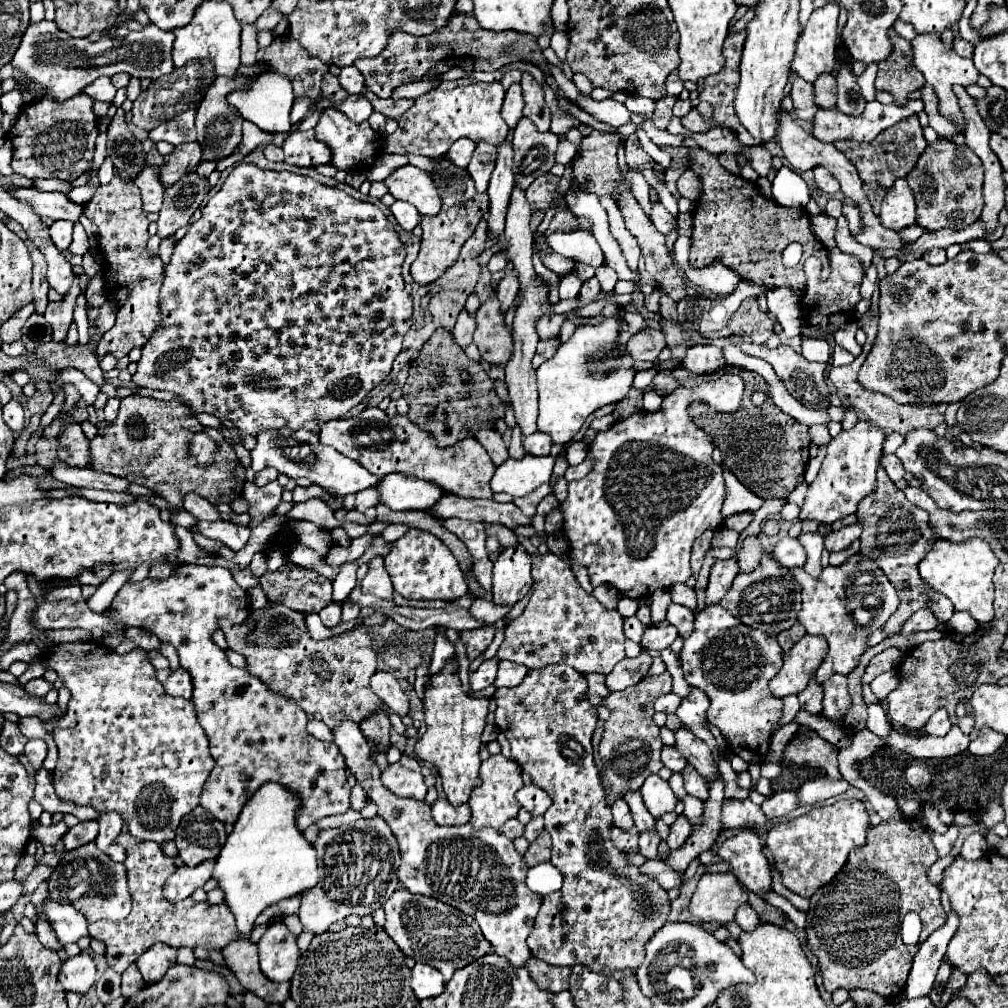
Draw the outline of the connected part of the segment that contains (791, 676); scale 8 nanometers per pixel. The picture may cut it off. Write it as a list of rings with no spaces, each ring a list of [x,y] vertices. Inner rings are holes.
[[[806,634],[792,650],[784,652],[782,670],[768,682],[770,692],[776,698],[800,694],[806,688],[808,680],[814,678],[826,652],[828,652],[828,644],[824,636]]]

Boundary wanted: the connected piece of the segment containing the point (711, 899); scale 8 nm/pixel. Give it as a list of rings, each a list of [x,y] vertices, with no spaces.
[[[732,872],[704,874],[690,898],[688,912],[696,922],[728,924],[740,904],[748,902],[744,886]]]

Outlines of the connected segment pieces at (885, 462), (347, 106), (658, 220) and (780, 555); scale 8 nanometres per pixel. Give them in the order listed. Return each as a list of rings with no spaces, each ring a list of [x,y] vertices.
[[[884,454],[882,456],[882,466],[884,466],[884,470],[886,470],[886,474],[890,476],[892,482],[902,480],[904,474],[906,474],[906,470],[902,468],[902,462],[896,458],[896,454]]]
[[[360,94],[360,96],[350,96],[348,100],[344,100],[340,106],[338,106],[340,112],[344,112],[354,124],[362,124],[370,118],[372,114],[372,108],[370,108],[370,102]]]
[[[652,202],[652,214],[650,214],[650,222],[656,226],[658,232],[668,234],[674,228],[674,218],[672,214],[660,204],[660,202]]]
[[[790,536],[782,538],[782,540],[774,546],[772,556],[774,556],[774,560],[776,560],[778,564],[782,564],[784,568],[804,566],[804,562],[806,562],[806,552],[804,552],[804,548],[800,546],[798,540],[794,540],[794,538],[790,538]]]

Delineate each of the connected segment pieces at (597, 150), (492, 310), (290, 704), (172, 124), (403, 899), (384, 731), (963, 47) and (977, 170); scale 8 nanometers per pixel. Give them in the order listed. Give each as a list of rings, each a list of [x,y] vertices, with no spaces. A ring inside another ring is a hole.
[[[592,130],[584,136],[580,154],[574,158],[574,176],[580,186],[596,192],[596,194],[610,194],[612,182],[622,180],[616,148],[620,138],[610,132]]]
[[[492,294],[492,300],[482,304],[476,312],[474,344],[478,346],[482,360],[490,364],[506,364],[512,354],[512,336],[504,326],[496,294]]]
[[[180,564],[166,580],[128,580],[108,610],[112,620],[142,628],[160,642],[172,644],[180,656],[180,666],[190,670],[198,724],[208,736],[210,754],[216,762],[202,786],[200,806],[216,820],[232,824],[244,802],[264,782],[280,782],[302,796],[296,822],[300,830],[306,830],[312,822],[344,814],[350,808],[346,762],[334,742],[322,742],[308,734],[307,714],[294,700],[274,696],[256,676],[234,668],[226,652],[214,644],[212,634],[220,620],[242,624],[248,614],[250,600],[234,582],[230,570],[200,564]]]
[[[188,110],[172,120],[162,122],[160,126],[156,126],[154,130],[148,132],[148,140],[152,140],[154,144],[158,144],[160,140],[170,142],[174,146],[188,142],[188,140],[196,140],[196,128],[194,128],[194,110]]]
[[[398,888],[386,900],[384,912],[384,930],[400,946],[400,950],[406,956],[412,956],[416,962],[424,962],[438,968],[446,976],[446,980],[452,978],[454,970],[464,968],[466,964],[492,952],[490,942],[484,940],[478,922],[472,916],[466,916],[456,908],[450,908],[448,904],[442,904],[434,898],[410,894],[406,892],[406,888]]]
[[[374,712],[374,716],[362,720],[360,730],[368,740],[378,742],[382,746],[382,750],[388,750],[388,746],[390,746],[390,720],[388,720],[386,712]]]
[[[959,33],[954,37],[953,48],[955,52],[961,57],[972,58],[973,56],[973,45],[970,42],[964,40]]]
[[[938,138],[926,146],[906,180],[916,198],[916,224],[926,230],[962,230],[974,224],[982,212],[982,162],[968,146]]]

